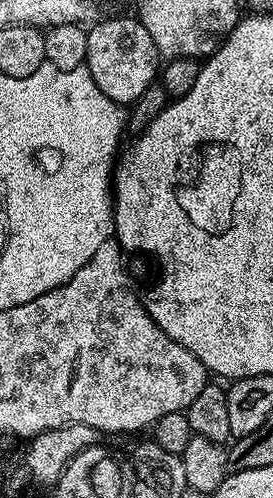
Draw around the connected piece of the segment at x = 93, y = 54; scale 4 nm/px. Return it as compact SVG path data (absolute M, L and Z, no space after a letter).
M111 16L87 28L87 62L85 67L97 90L113 102L130 106L152 84L161 72L161 57L149 31L138 18Z

